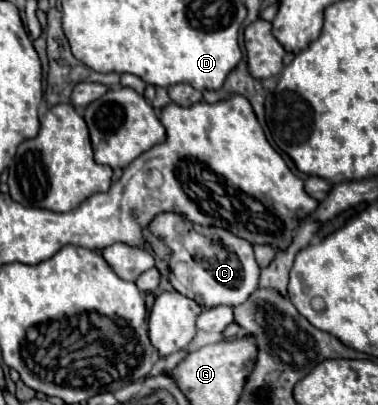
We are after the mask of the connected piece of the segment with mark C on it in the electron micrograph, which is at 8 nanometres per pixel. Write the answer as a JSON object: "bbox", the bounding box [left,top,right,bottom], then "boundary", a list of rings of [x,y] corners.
{"bbox":[149,213,259,307],"boundary":[[[159,213],[153,217],[149,231],[171,251],[167,259],[169,283],[175,287],[175,291],[191,297],[201,307],[235,307],[257,289],[259,265],[255,263],[253,245],[241,237],[235,237],[233,233],[227,233],[227,229],[195,225],[187,221],[187,217],[179,217],[179,213]]]}

